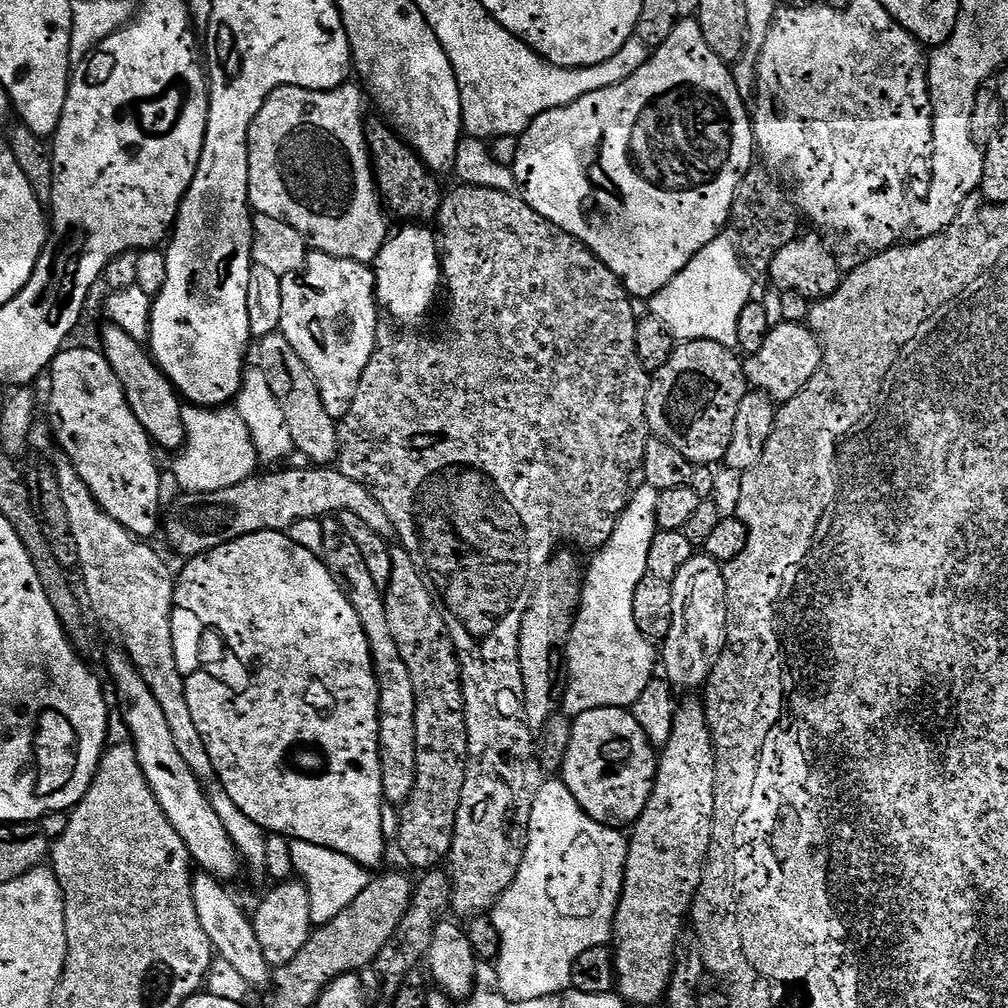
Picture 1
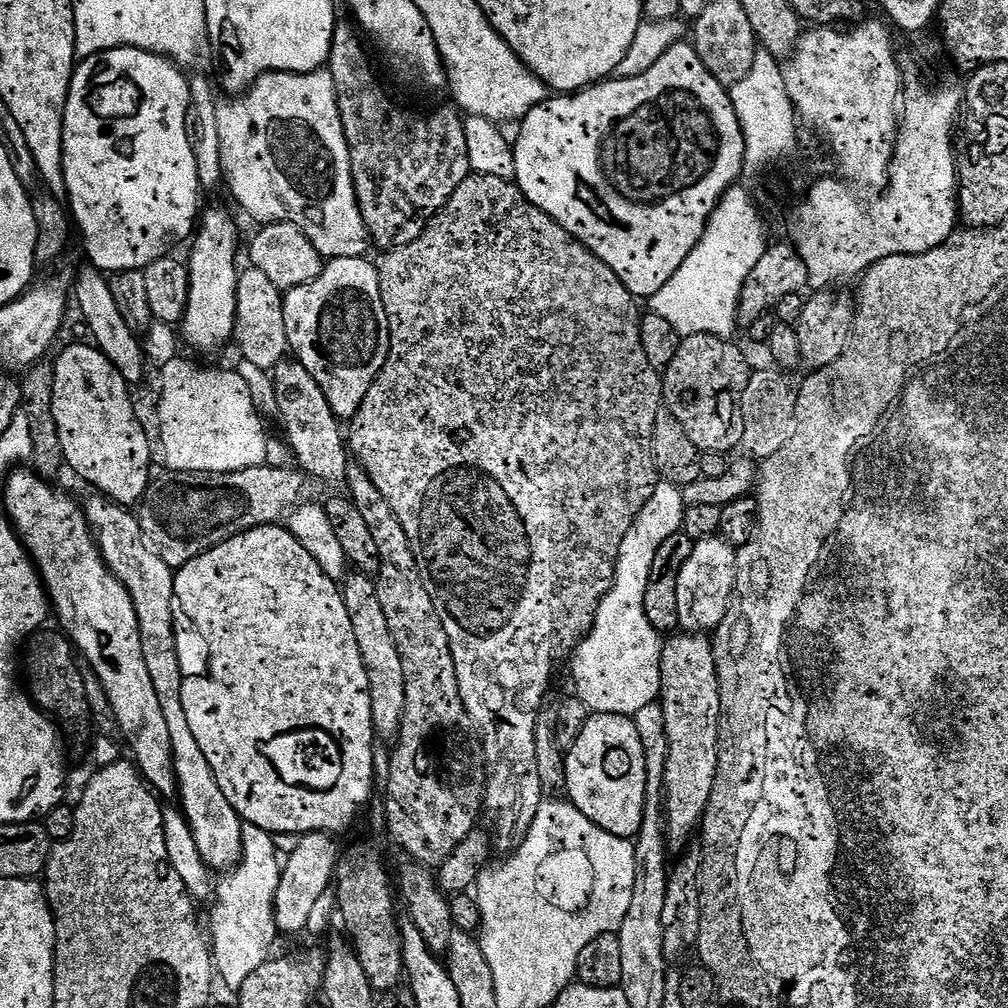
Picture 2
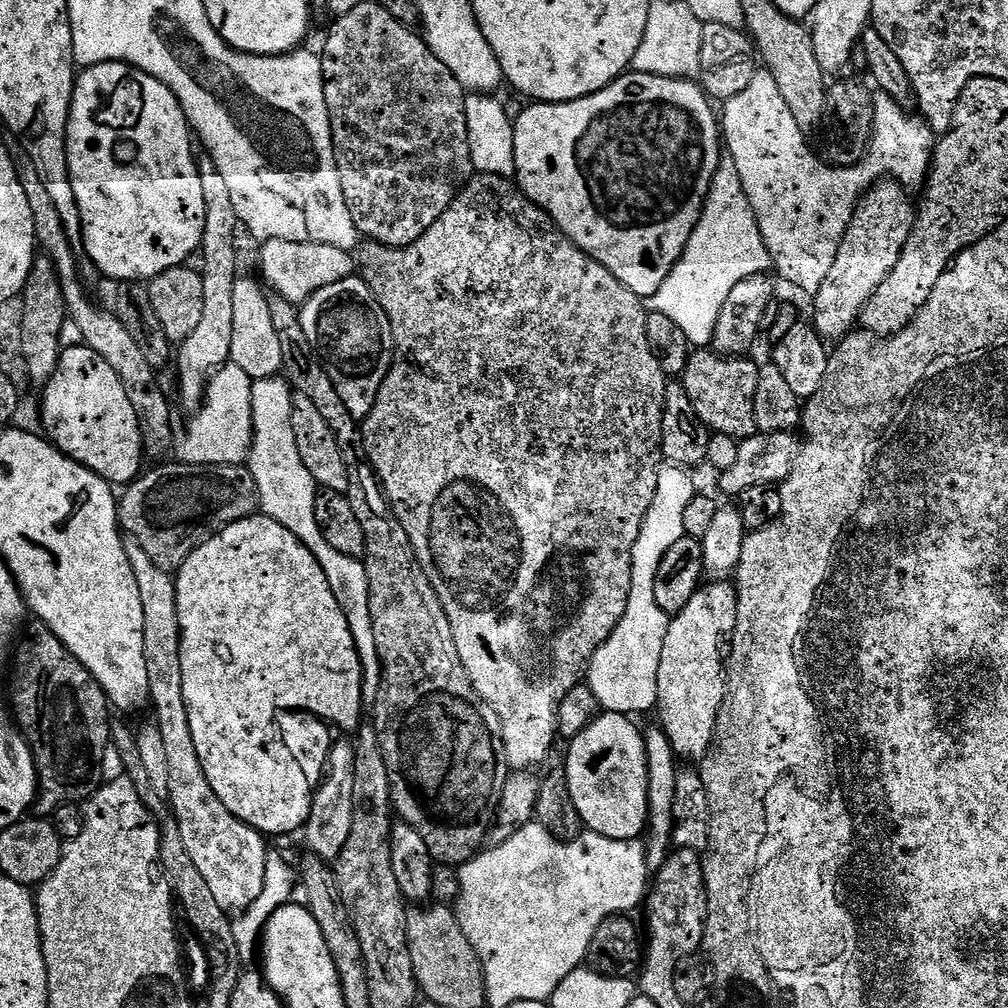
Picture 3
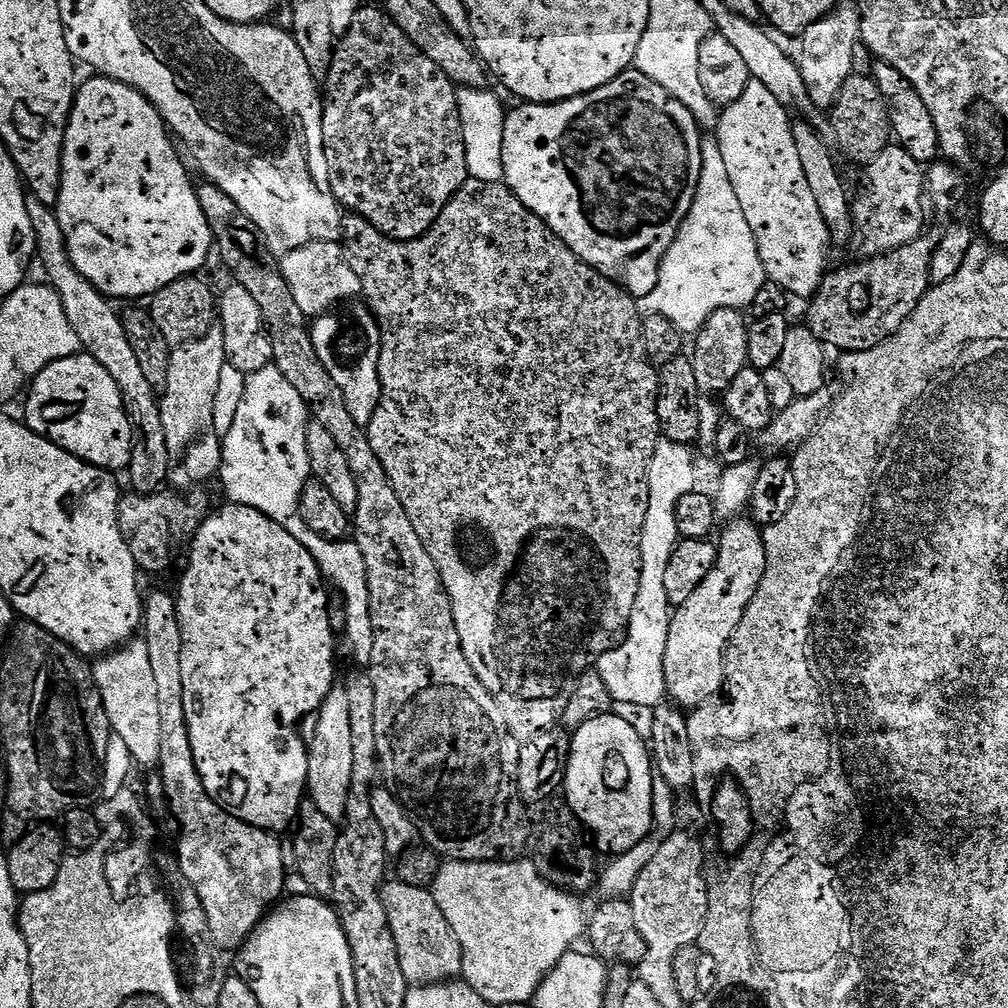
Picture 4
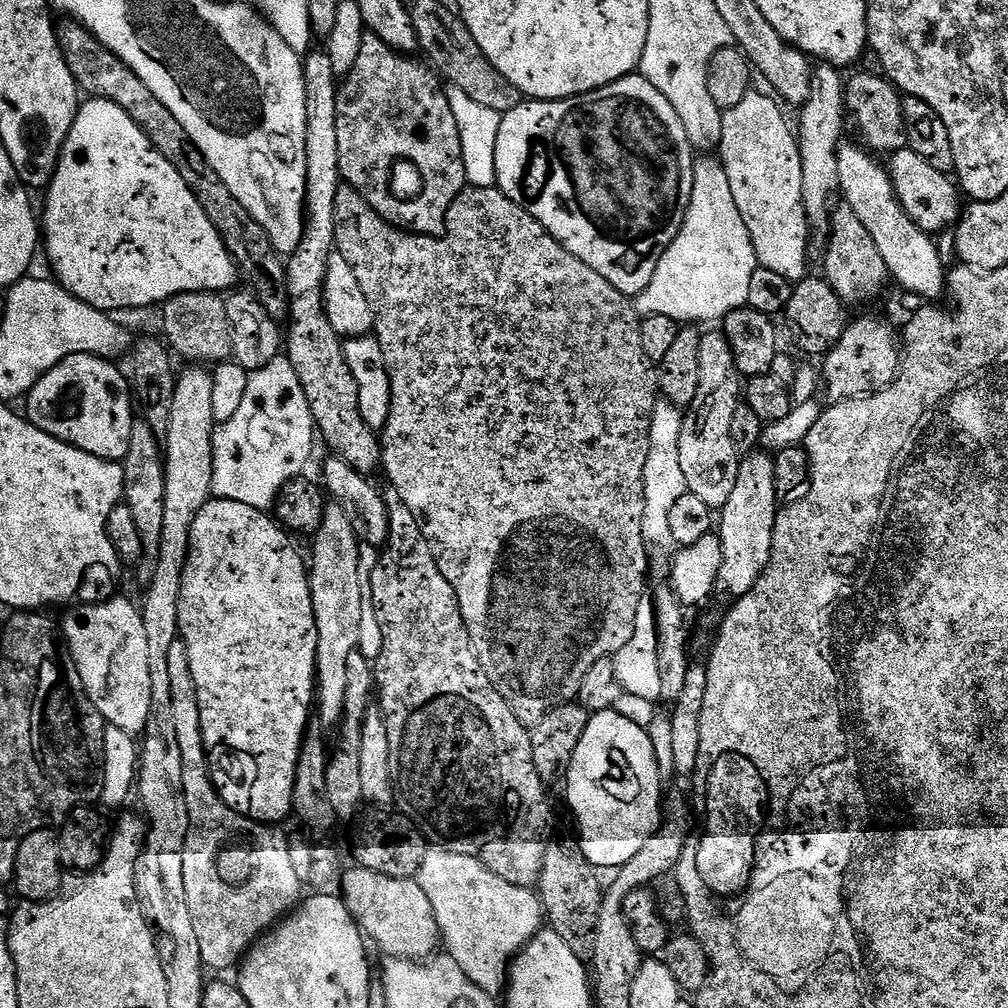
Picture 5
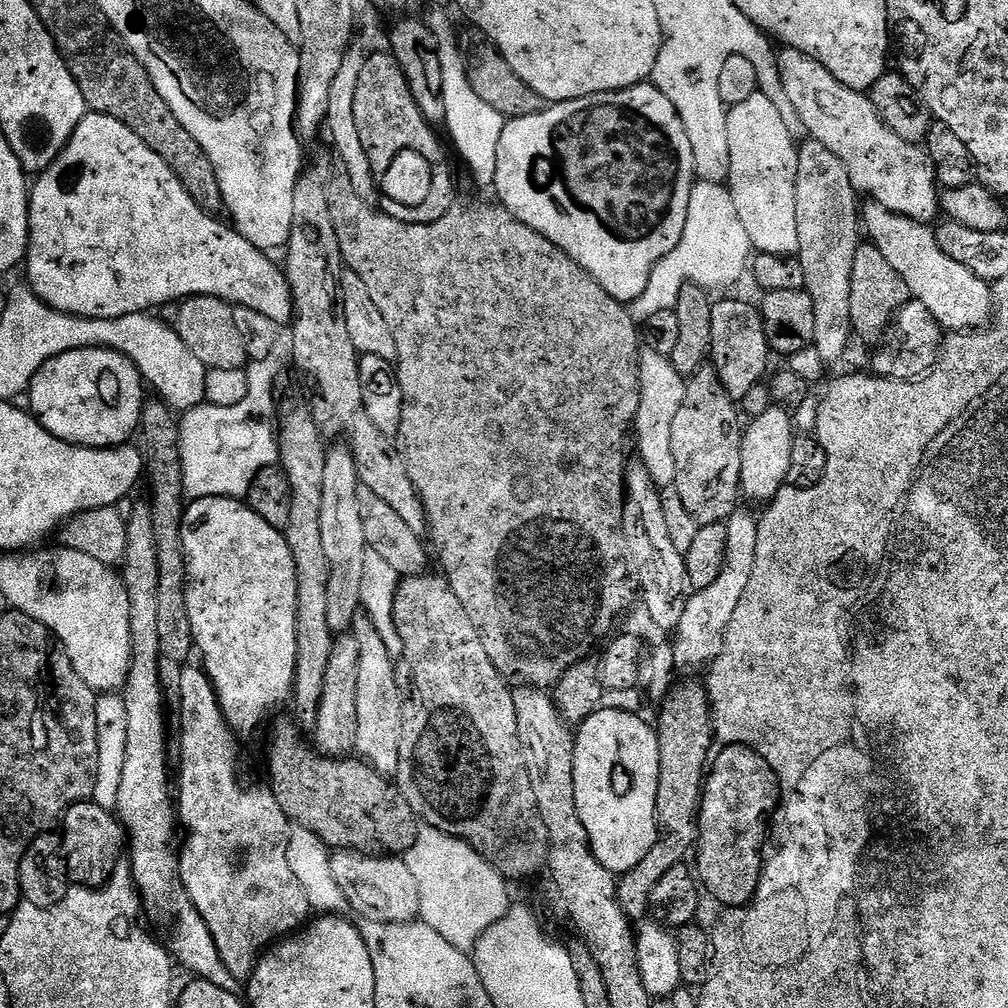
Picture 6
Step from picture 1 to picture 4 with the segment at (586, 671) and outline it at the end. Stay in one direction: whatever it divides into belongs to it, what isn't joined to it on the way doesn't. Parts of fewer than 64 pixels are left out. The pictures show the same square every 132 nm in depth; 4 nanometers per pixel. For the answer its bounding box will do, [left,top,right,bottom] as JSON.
[596,438,697,708]

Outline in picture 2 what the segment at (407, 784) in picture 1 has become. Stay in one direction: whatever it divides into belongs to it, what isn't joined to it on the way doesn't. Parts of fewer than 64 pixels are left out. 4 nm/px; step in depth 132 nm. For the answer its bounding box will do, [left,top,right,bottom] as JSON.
[342,571,406,741]

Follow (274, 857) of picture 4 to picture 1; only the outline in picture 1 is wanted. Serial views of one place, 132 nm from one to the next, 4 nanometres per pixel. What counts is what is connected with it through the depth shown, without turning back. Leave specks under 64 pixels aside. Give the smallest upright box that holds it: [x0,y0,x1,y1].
[55,454,216,782]

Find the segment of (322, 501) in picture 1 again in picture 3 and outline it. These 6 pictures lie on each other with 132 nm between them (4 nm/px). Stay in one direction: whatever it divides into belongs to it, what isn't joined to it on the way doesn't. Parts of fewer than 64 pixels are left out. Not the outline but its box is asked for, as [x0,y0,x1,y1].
[118,462,257,573]

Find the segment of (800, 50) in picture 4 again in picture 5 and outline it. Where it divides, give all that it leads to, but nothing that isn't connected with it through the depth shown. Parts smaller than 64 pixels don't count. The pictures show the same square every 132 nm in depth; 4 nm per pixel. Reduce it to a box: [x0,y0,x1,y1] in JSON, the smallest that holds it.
[796,64,846,238]

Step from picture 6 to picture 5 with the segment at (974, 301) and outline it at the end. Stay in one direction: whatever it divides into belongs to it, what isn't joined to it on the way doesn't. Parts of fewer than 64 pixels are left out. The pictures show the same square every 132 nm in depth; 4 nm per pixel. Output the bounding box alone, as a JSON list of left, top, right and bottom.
[839,143,947,302]

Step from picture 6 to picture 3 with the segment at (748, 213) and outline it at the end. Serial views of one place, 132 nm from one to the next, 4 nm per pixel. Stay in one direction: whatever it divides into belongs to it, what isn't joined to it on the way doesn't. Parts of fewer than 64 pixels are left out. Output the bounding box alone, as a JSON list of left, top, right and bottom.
[719,70,934,296]

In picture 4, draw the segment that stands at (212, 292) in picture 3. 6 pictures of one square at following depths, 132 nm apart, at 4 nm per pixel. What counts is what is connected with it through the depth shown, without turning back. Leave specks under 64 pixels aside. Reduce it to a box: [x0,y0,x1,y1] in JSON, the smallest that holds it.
[159,326,228,489]

